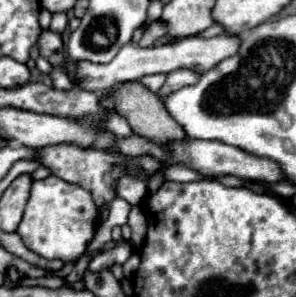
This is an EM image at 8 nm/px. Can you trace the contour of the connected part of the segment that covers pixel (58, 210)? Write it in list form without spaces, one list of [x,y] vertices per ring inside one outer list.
[[[44,178],[32,182],[30,198],[26,202],[26,210],[16,232],[30,250],[46,260],[58,258],[64,262],[72,262],[86,252],[88,242],[94,238],[94,220],[96,206],[90,192],[60,178]]]

